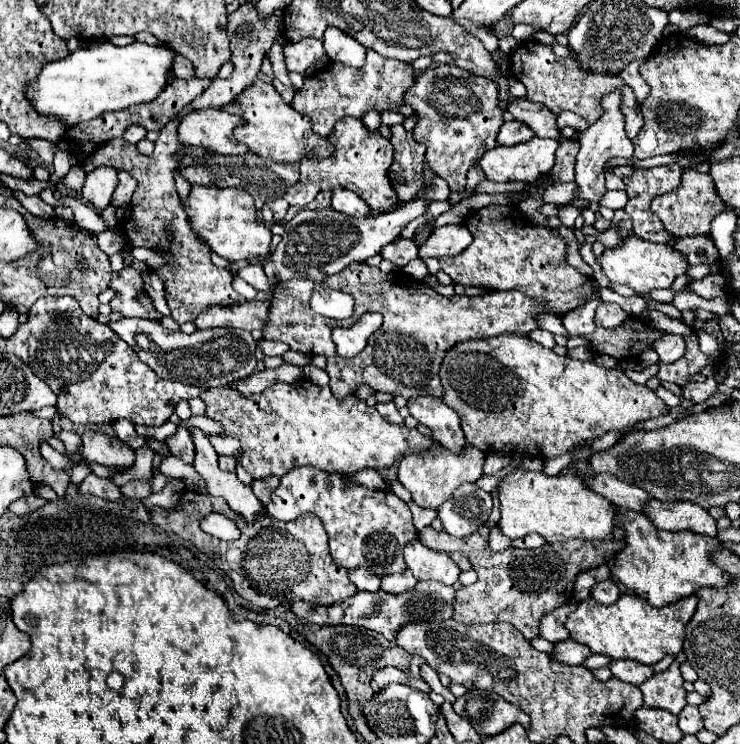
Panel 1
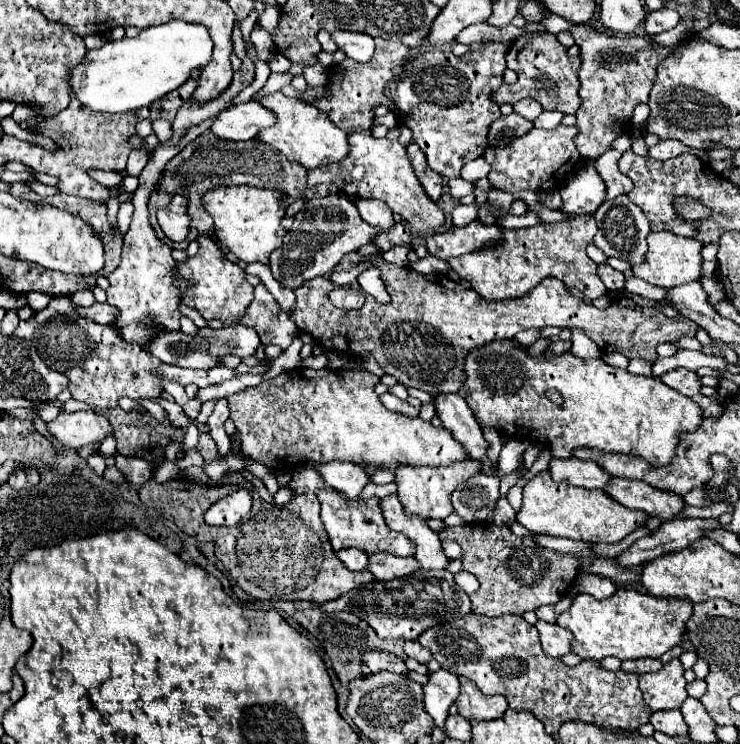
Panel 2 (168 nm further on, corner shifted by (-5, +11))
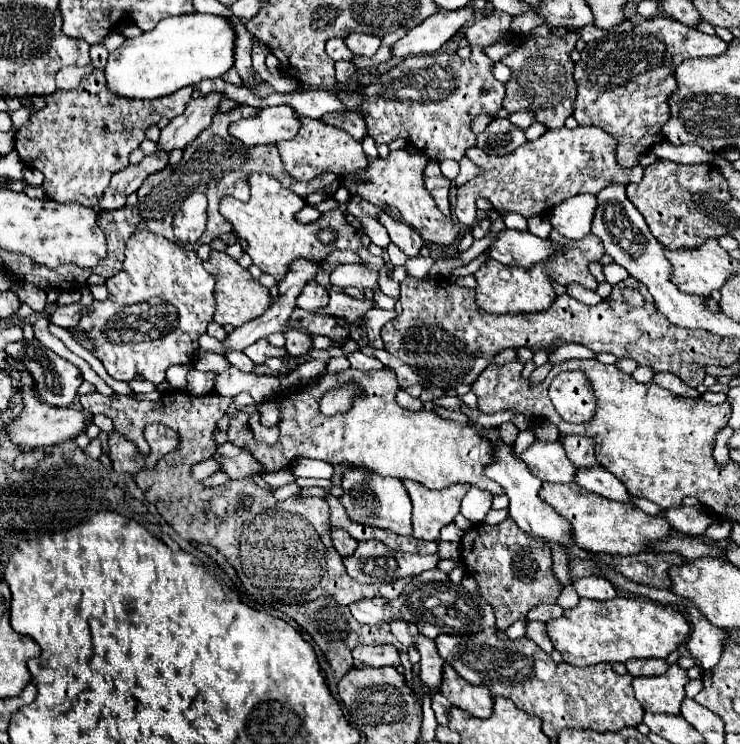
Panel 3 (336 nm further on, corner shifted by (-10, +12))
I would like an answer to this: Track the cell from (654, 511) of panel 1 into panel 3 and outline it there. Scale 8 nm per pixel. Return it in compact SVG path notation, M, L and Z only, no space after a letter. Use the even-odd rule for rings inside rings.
M594 466L590 470L578 468L576 484L580 484L582 488L586 488L598 496L604 496L608 500L632 504L632 496L628 492L628 488L612 472L608 472L602 466Z

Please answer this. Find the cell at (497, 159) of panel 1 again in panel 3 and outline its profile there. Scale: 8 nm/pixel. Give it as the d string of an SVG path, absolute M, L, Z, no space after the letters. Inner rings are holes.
M562 126L556 130L546 130L538 140L526 142L506 156L488 156L484 150L470 148L466 156L478 164L484 174L472 178L458 188L456 218L464 226L476 224L476 200L488 198L492 206L500 212L518 212L522 216L534 216L548 212L554 204L574 196L592 192L598 194L606 184L612 182L638 182L642 180L642 166L620 168L614 158L614 138L610 138L598 126L576 126L574 130Z

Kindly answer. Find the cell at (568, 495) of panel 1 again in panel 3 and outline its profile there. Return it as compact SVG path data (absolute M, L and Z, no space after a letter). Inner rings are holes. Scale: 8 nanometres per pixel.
M542 484L540 498L570 522L574 544L588 552L606 552L620 556L638 554L646 550L648 542L666 538L672 528L662 516L644 514L634 504L606 500L598 494L586 492L586 488L580 488L578 484Z

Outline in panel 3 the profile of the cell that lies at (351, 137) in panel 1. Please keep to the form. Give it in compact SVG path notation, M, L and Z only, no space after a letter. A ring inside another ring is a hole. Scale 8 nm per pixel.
M394 150L388 154L388 158L370 158L368 156L368 166L360 172L352 172L352 176L342 178L342 182L350 192L360 194L364 200L372 202L374 206L384 206L384 204L396 206L400 210L402 220L406 224L410 224L426 242L448 246L458 238L460 228L454 224L452 218L444 216L438 210L438 206L434 204L434 198L424 188L422 170L424 170L426 162L428 162L428 158L424 154L420 154L420 152L410 154L406 150L398 150L398 152Z

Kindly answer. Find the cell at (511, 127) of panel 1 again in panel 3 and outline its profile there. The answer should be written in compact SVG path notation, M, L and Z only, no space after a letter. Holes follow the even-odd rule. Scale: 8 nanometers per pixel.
M494 118L484 132L478 134L478 148L492 156L504 156L526 142L522 128L514 126L506 118Z

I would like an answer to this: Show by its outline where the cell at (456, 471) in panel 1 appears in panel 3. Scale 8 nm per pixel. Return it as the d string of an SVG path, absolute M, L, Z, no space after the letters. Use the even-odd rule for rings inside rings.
M402 480L402 484L414 506L412 536L420 540L438 540L440 530L454 522L454 516L460 512L460 502L468 490L468 484L452 484L444 490L424 488L414 480Z

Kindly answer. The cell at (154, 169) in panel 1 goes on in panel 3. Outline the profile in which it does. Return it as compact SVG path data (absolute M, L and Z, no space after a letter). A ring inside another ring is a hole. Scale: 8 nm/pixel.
M212 250L210 258L204 262L204 268L216 278L216 288L214 288L214 298L216 298L216 312L214 312L214 322L218 324L232 324L234 328L262 316L266 308L270 306L270 292L264 288L258 280L250 276L248 270L244 270L234 258L230 258L226 252Z

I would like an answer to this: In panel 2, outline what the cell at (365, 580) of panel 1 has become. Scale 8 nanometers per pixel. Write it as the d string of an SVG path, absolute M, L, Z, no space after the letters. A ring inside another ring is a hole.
M339 549L337 557L351 571L365 571L367 561L369 561L369 557L363 551L359 551L359 549Z

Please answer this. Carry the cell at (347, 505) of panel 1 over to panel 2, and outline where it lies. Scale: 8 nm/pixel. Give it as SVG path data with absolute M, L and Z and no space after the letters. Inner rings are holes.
M303 467L303 469L295 471L289 487L295 491L295 495L315 493L319 497L319 501L321 501L321 519L323 519L329 541L331 541L335 551L347 549L347 547L357 547L357 549L365 551L367 555L387 551L387 553L393 553L393 555L409 557L409 555L415 553L415 545L405 535L401 535L397 531L391 531L385 525L385 519L381 517L381 507L379 507L377 497L367 499L367 501L347 501L321 479L321 475L317 473L315 467Z

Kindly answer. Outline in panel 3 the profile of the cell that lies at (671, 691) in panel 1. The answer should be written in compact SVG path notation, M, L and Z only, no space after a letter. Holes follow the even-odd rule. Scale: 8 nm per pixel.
M672 664L662 676L634 678L632 686L646 712L680 714L680 704L686 698L684 686L688 684L688 680L690 678L686 676L686 670L678 664Z

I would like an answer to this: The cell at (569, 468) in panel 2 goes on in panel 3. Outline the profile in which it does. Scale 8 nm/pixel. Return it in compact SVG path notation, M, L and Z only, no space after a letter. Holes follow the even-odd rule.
M534 442L522 456L520 456L530 472L540 478L542 482L552 484L570 484L576 478L578 468L566 456L560 442Z

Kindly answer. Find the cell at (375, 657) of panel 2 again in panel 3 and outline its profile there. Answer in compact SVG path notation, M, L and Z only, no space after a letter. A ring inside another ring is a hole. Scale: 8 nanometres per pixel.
M358 646L352 650L352 656L362 666L400 666L400 652L394 646Z

